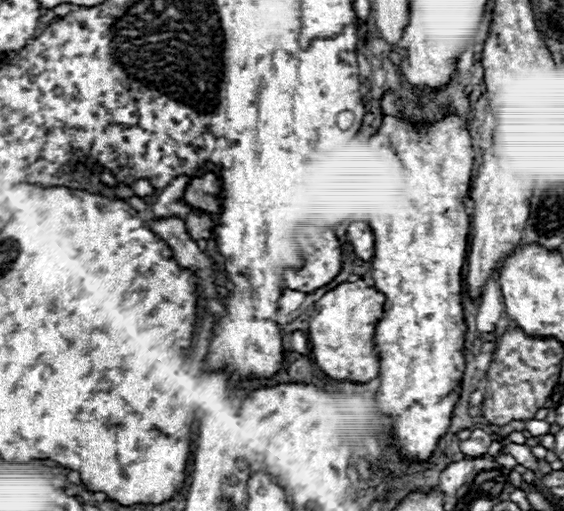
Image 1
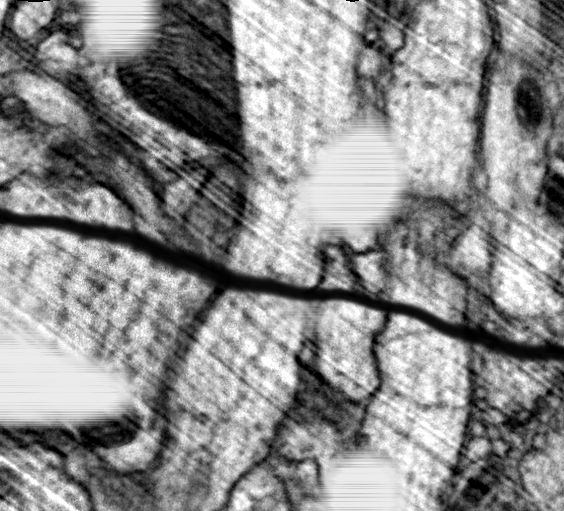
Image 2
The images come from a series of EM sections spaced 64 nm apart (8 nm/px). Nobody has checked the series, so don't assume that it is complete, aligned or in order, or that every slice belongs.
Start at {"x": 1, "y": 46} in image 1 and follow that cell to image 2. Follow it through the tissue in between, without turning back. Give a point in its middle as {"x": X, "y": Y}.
{"x": 38, "y": 8}

